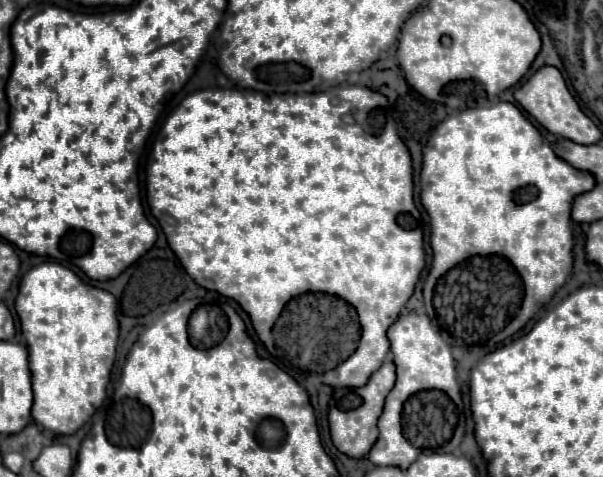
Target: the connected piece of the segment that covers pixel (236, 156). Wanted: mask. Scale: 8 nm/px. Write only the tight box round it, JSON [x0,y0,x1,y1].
[146,85,426,387]

